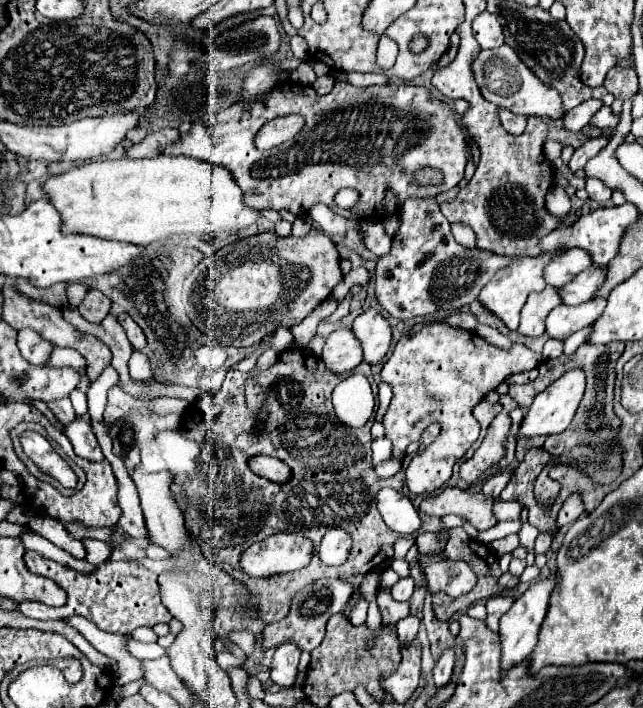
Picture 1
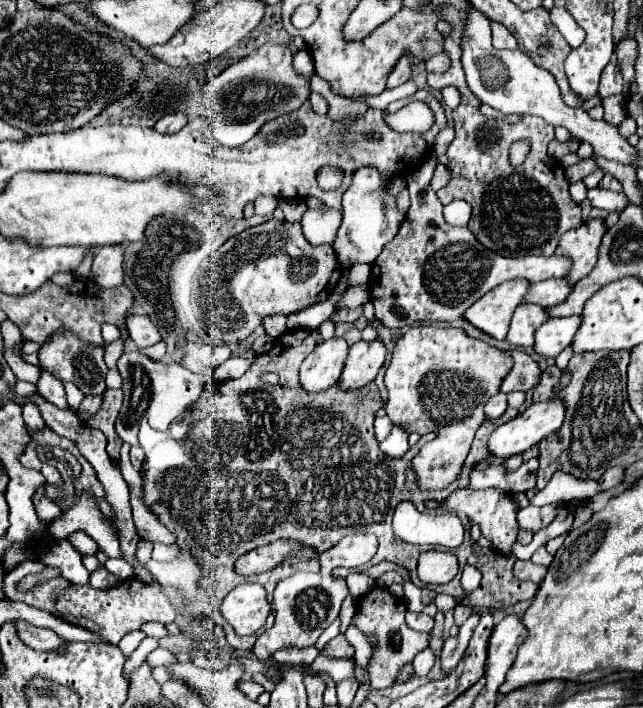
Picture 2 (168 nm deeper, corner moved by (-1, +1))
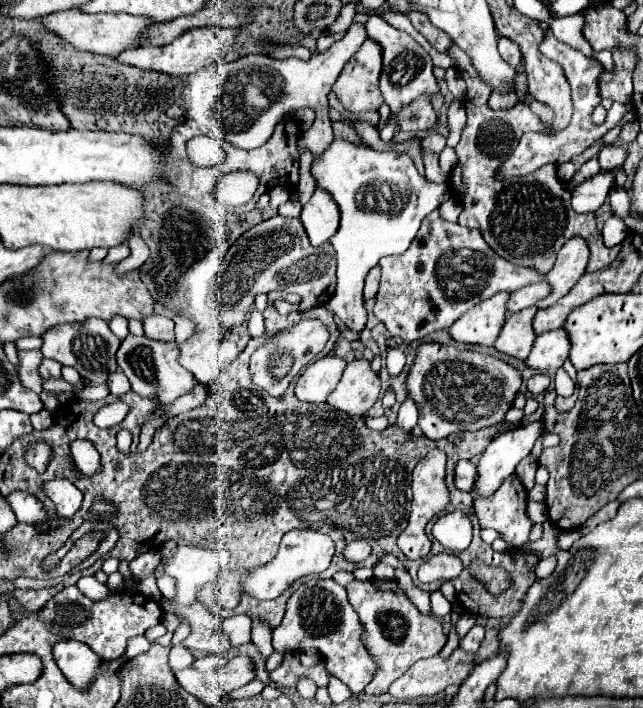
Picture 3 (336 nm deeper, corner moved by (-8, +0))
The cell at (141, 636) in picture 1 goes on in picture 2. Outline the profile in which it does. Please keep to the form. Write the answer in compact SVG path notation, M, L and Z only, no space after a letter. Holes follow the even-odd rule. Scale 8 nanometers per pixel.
M137 630L137 632L131 632L129 636L125 636L123 640L121 640L121 644L119 644L119 648L121 648L121 652L125 654L125 656L131 656L131 652L141 644L141 640L145 638L145 634L141 632L141 630Z

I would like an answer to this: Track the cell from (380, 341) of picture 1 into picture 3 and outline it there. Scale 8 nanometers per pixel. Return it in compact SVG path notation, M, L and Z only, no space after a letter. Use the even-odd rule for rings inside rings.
M356 357L344 369L338 387L330 393L328 403L348 415L364 415L380 393L380 375L370 367L370 361Z

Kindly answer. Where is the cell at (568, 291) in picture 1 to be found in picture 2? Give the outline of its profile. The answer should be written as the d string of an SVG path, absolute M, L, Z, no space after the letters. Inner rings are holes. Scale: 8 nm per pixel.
M565 278L545 280L545 282L531 284L523 302L549 308L549 306L555 306L555 304L561 304L561 300L565 300L565 296L569 292L571 292L571 284Z

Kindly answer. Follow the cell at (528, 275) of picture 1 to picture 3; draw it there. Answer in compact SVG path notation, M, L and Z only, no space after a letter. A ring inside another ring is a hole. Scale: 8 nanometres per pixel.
M496 293L496 297L472 307L450 327L450 335L462 343L492 345L508 317L508 297L510 293Z

